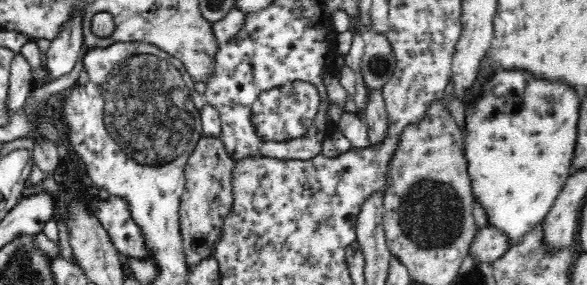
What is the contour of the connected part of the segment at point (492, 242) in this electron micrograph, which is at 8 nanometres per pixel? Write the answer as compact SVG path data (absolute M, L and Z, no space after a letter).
M489 226L476 233L469 253L474 254L479 263L492 263L500 259L510 246L510 236L506 232L500 231L498 227Z

